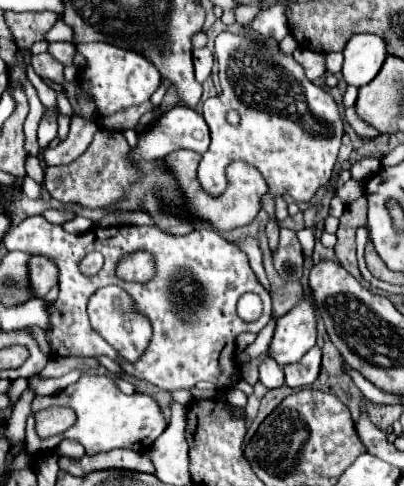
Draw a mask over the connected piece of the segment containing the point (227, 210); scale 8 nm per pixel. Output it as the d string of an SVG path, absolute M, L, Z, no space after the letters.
M179 150L167 156L167 164L173 170L175 178L181 184L183 196L187 198L187 210L191 210L197 218L213 224L219 230L233 230L237 226L245 226L249 224L257 212L261 210L261 198L267 194L267 182L263 180L263 176L259 174L259 170L251 168L249 164L243 162L235 162L227 166L227 192L219 194L219 196L207 196L207 192L203 192L197 176L195 176L195 168L199 166L201 155L191 150Z

